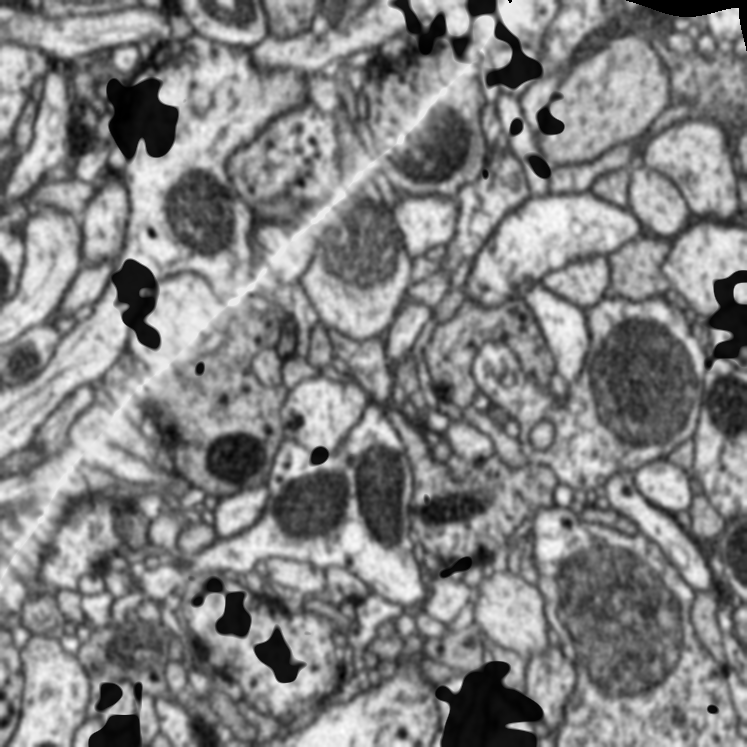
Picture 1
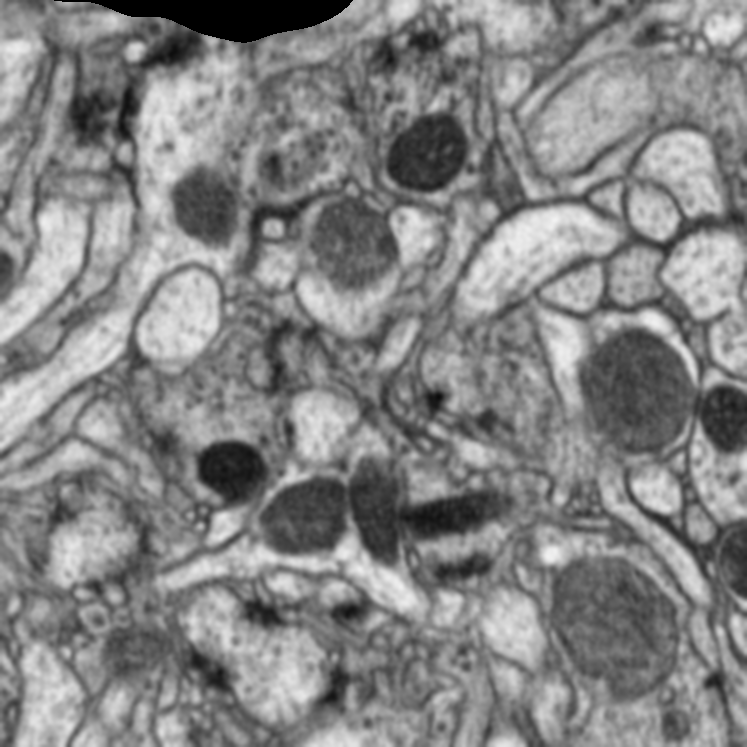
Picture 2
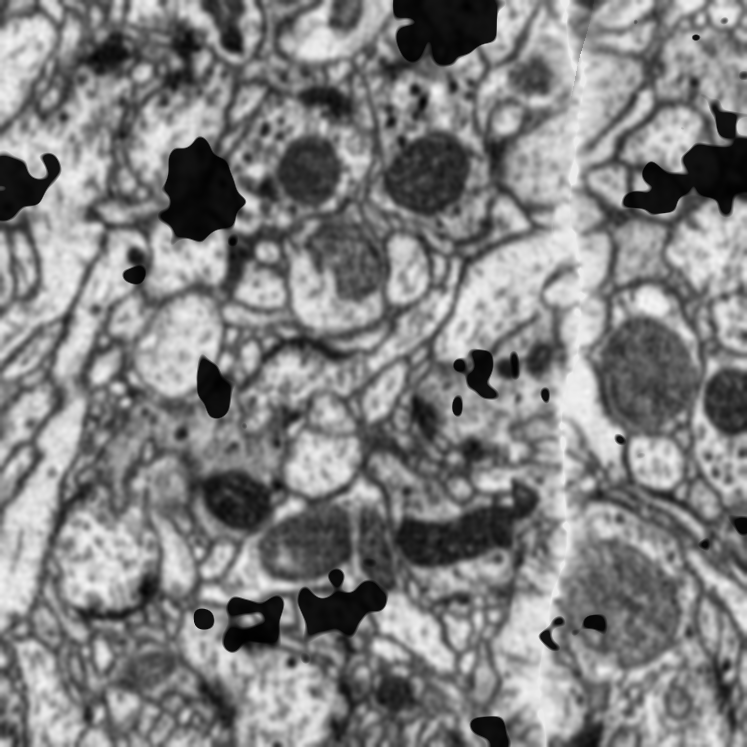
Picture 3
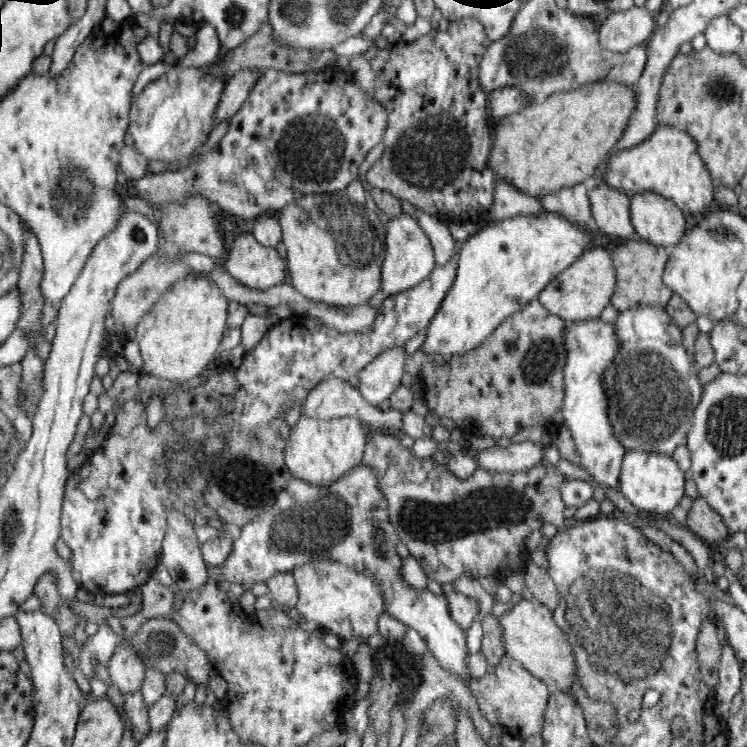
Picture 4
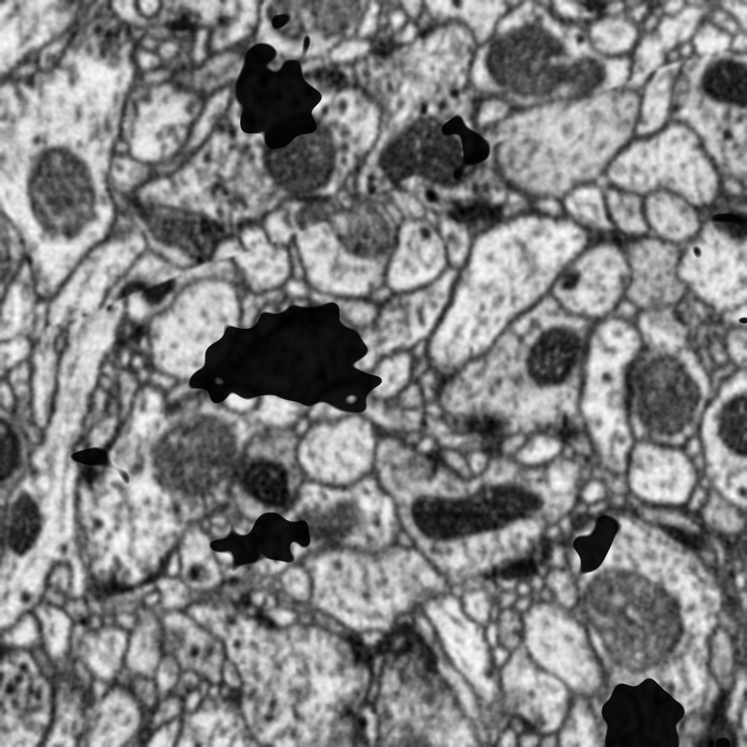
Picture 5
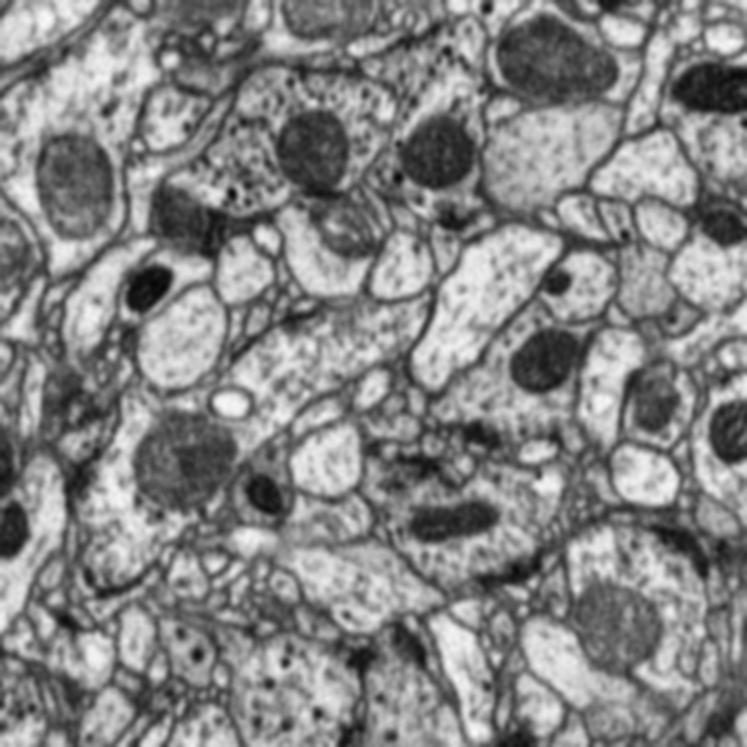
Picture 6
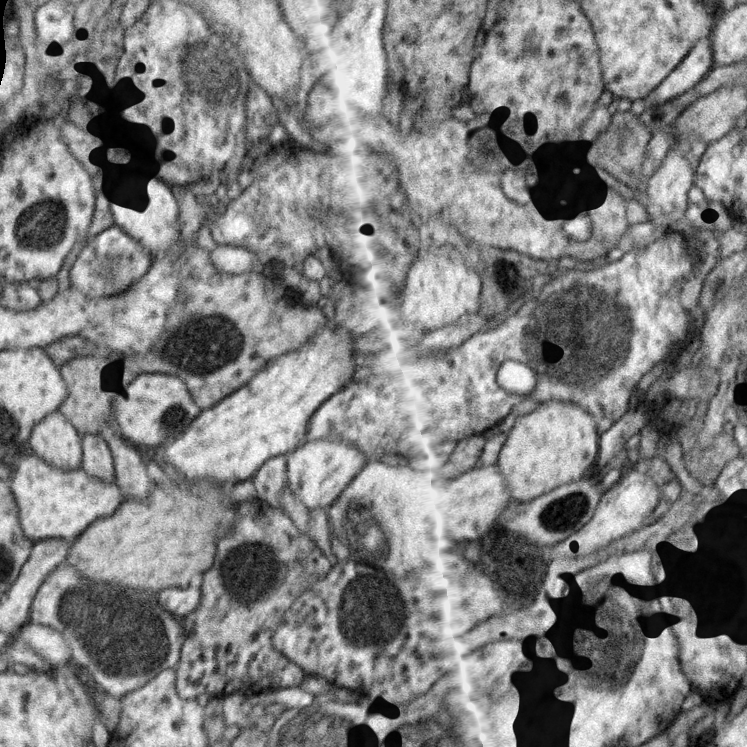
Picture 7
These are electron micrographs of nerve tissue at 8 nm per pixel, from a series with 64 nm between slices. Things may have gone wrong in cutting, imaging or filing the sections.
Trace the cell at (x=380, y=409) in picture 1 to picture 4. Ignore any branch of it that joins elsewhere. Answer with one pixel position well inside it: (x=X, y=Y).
(x=349, y=521)

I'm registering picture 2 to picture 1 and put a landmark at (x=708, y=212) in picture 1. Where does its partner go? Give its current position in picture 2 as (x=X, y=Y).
(x=702, y=219)

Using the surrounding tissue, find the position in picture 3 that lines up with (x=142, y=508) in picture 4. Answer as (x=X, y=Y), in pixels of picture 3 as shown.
(x=140, y=530)

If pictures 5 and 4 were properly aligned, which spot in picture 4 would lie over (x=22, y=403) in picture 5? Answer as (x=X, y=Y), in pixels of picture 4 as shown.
(x=10, y=408)

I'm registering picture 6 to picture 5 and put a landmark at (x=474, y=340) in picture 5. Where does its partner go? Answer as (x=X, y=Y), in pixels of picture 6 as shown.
(x=462, y=345)

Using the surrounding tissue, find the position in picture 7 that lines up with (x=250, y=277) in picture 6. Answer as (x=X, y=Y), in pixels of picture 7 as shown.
(x=463, y=494)

